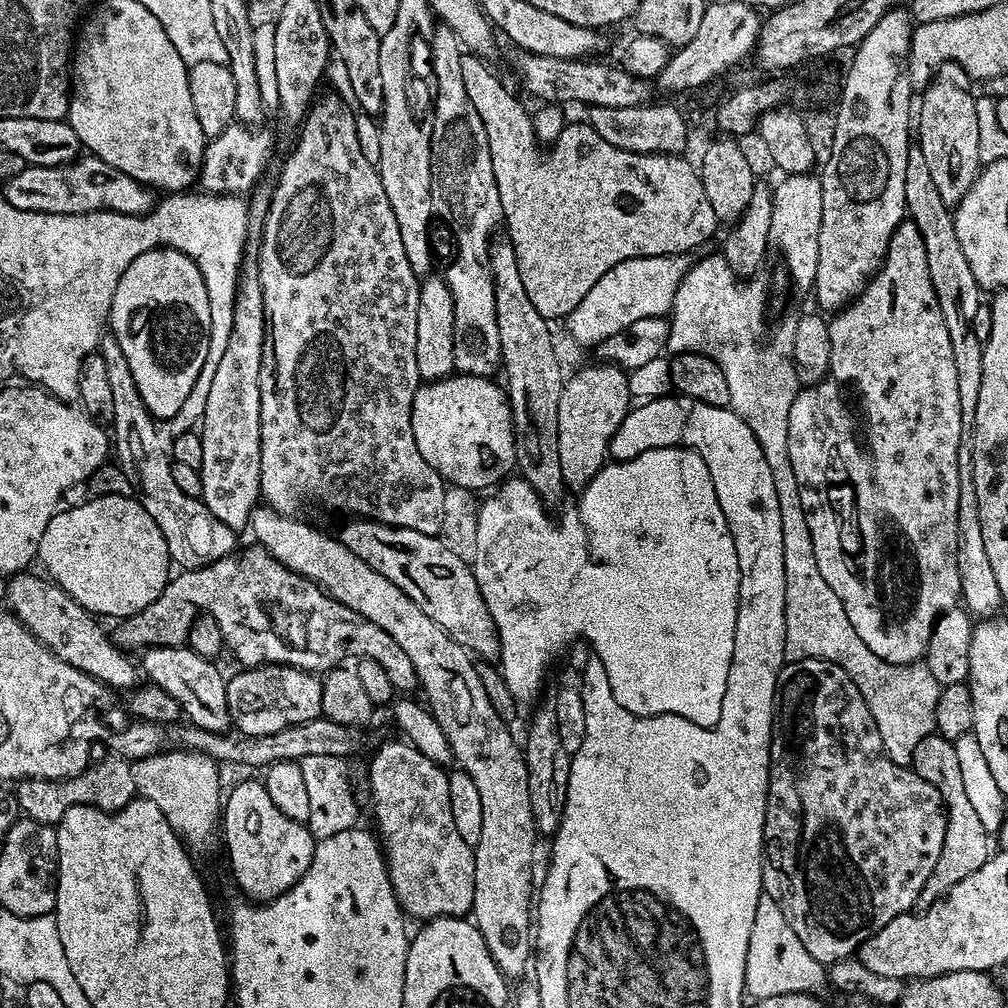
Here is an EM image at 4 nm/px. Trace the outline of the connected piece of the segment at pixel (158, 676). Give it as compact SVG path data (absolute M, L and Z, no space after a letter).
M191 647L178 648L149 648L143 653L142 672L148 676L153 685L160 687L174 697L188 712L191 718L202 728L212 732L227 733L228 720L220 709L220 703L226 700L225 677L220 677L220 672L215 668L213 661L207 656L200 656L192 651Z

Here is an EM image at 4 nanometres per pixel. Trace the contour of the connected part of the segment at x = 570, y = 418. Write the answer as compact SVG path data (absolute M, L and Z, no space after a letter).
M603 362L593 363L593 368L584 368L573 371L570 382L566 386L566 398L563 411L563 433L562 433L562 470L565 485L569 489L583 490L587 488L589 481L592 481L604 467L610 456L612 440L615 434L623 426L623 422L630 413L628 403L634 400L634 393L630 387L630 376L623 368L614 364Z

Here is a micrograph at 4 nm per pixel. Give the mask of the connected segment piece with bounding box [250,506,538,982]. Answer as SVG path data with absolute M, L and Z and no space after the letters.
M257 507L251 521L250 532L256 535L255 543L265 548L276 559L280 560L292 571L313 580L326 592L341 603L345 603L351 610L356 610L365 618L382 626L392 635L398 645L409 654L410 660L416 667L419 683L424 684L428 694L427 703L442 730L452 744L452 751L459 767L468 773L469 778L478 786L478 794L482 798L484 810L484 825L482 838L475 845L476 849L476 907L474 909L474 923L480 929L482 938L500 967L500 972L509 981L515 982L524 971L529 971L530 961L534 956L534 884L532 888L532 867L536 864L536 836L538 829L534 810L530 804L530 778L528 777L528 763L524 761L525 749L512 737L508 724L503 720L501 709L494 696L488 693L480 672L476 669L477 661L470 655L469 649L458 643L454 637L430 614L421 610L420 605L414 603L394 582L390 582L378 570L374 570L358 554L354 554L340 543L335 535L327 536L308 524L303 524L300 518L281 516L273 512L271 507Z

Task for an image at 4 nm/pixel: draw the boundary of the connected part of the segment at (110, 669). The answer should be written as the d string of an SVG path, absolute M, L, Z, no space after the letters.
M25 570L9 579L12 581L8 584L7 607L12 615L18 617L45 646L78 670L101 680L113 690L135 689L142 680L141 669L132 665L133 657L129 653L112 643L106 628L104 632L100 625L103 623L51 579L43 575L31 576L30 573Z

